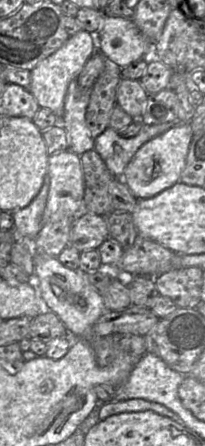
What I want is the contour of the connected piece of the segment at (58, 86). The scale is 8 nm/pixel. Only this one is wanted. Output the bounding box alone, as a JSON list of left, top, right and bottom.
[30,30,93,128]

